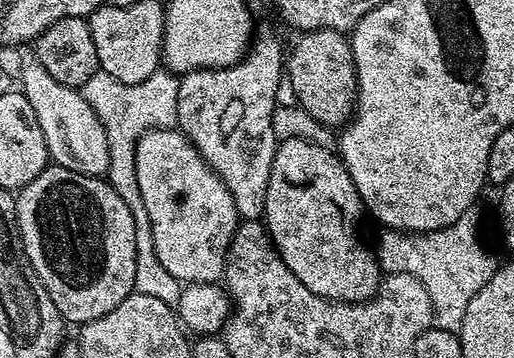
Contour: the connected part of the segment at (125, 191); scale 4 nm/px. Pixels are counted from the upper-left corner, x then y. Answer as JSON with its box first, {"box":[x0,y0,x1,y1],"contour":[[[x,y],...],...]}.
{"box":[80,67,183,307],"contour":[[[165,67],[158,68],[148,79],[140,83],[120,83],[120,79],[112,79],[112,75],[96,72],[82,86],[80,92],[84,103],[88,103],[96,111],[110,144],[110,162],[104,177],[110,186],[128,203],[128,211],[132,211],[132,219],[136,223],[136,283],[134,292],[140,295],[152,295],[152,299],[160,299],[160,303],[168,303],[176,307],[180,303],[183,282],[176,280],[156,259],[156,247],[152,243],[152,227],[148,223],[148,211],[144,211],[144,199],[140,199],[140,187],[136,183],[136,167],[134,156],[138,140],[150,129],[168,129],[178,123],[178,83],[179,78]]]}

